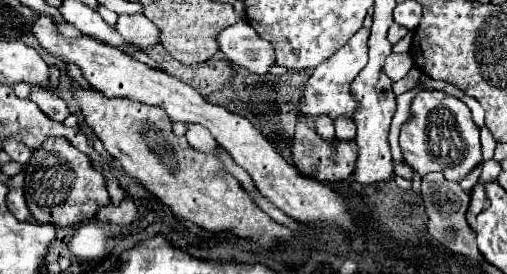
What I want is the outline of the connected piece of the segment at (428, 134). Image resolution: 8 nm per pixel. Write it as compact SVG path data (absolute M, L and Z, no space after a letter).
M420 91L410 107L410 119L400 131L400 149L404 161L420 175L442 171L448 181L460 183L472 169L482 163L480 127L472 121L466 103L442 91Z

